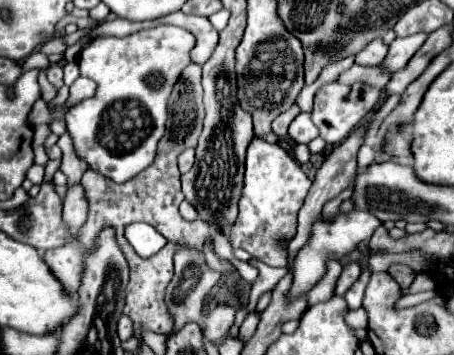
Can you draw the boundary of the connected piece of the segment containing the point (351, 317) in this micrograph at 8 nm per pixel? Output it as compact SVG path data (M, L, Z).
M360 307L360 309L348 309L346 311L346 323L352 329L366 329L366 325L368 325L368 311L364 307Z

